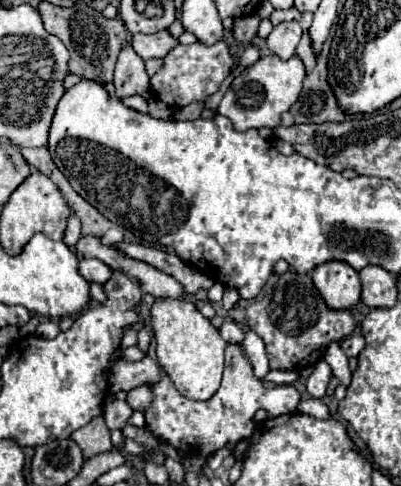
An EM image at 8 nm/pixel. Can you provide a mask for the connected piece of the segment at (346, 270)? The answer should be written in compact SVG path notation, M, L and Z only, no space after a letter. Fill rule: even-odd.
M325 262L313 270L313 284L333 310L349 310L361 300L357 270L345 262Z

